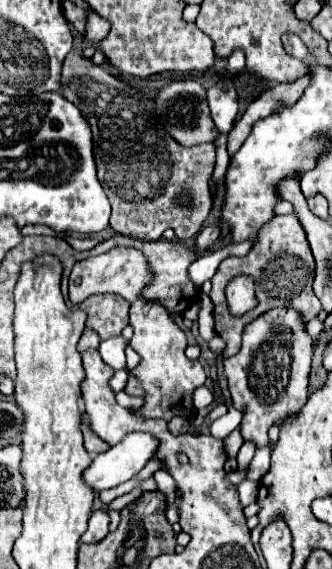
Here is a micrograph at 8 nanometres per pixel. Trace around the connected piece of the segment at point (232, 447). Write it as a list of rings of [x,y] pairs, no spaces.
[[[236,428],[236,430],[224,440],[224,452],[228,454],[228,458],[234,458],[234,456],[238,454],[238,450],[240,450],[242,444],[244,444],[244,438],[242,438],[242,434],[240,434],[240,428]]]

